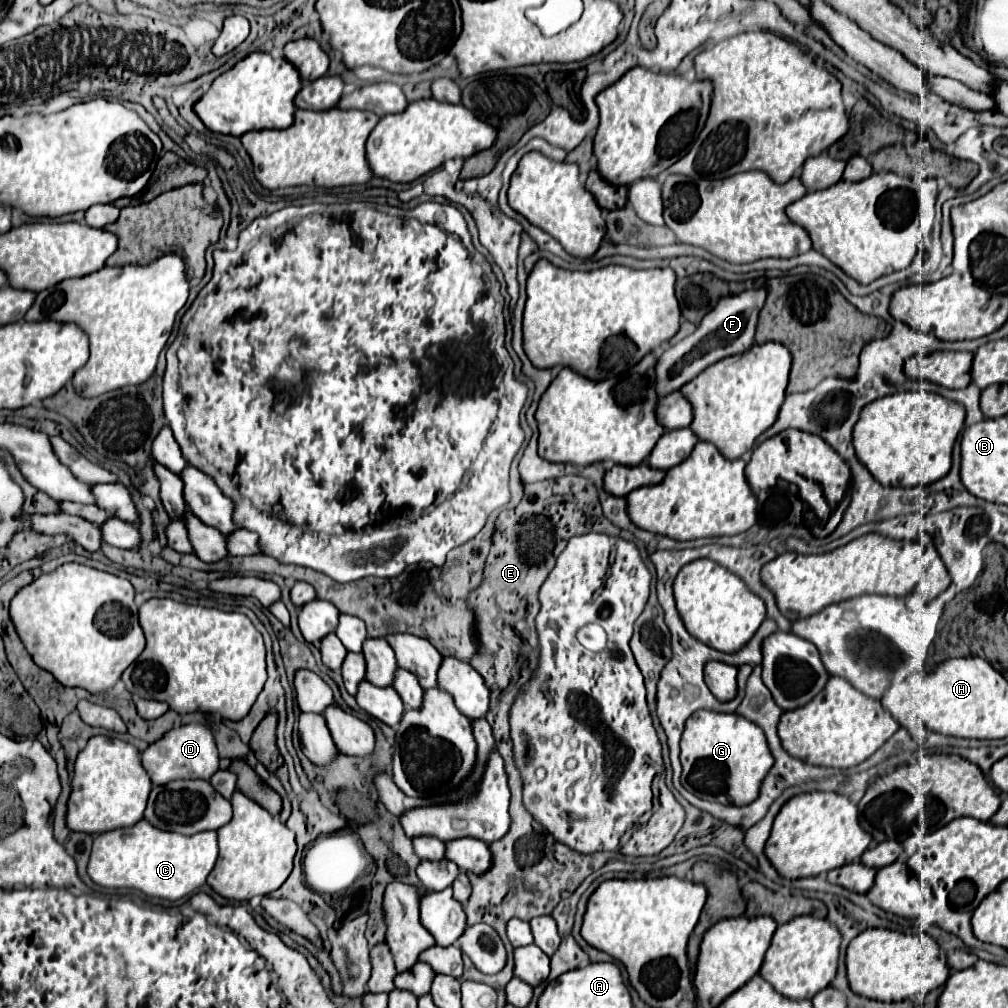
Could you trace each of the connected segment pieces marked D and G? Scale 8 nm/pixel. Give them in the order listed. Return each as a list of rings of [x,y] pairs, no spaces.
[[[187,724],[169,730],[163,738],[149,744],[149,748],[141,754],[141,764],[155,786],[187,778],[209,780],[215,774],[215,770],[219,770],[219,752],[209,728],[205,728],[203,724]]]
[[[699,710],[689,716],[681,734],[681,784],[701,800],[745,806],[759,794],[761,780],[773,766],[767,740],[759,726],[737,714]]]

